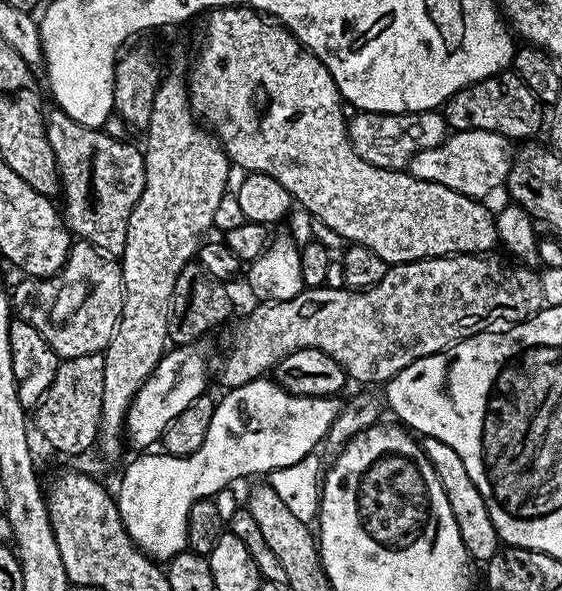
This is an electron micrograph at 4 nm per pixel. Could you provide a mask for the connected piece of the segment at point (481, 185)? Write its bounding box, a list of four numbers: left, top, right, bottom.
[406,131,513,201]

